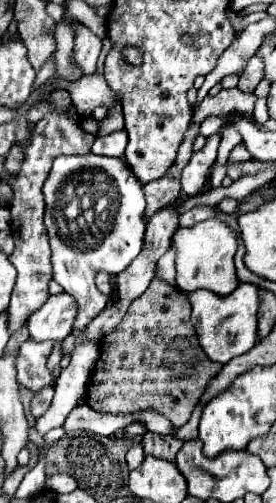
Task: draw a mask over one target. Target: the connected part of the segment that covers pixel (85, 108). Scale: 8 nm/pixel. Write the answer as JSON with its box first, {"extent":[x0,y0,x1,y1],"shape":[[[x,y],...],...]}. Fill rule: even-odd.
{"extent":[55,72,119,114],"shape":[[[97,72],[91,76],[81,76],[75,82],[57,80],[55,86],[71,92],[73,104],[79,114],[91,114],[91,110],[97,106],[105,106],[111,112],[113,106],[119,102],[119,96],[107,86],[103,74]]]}

